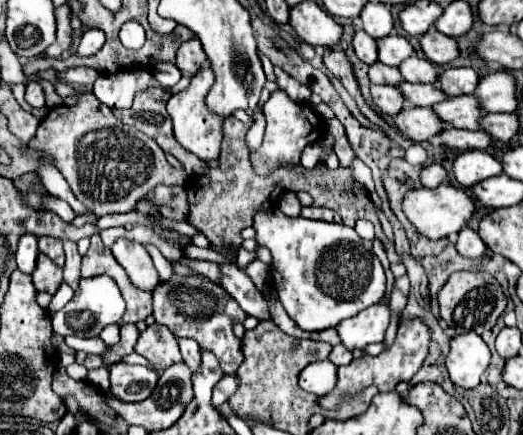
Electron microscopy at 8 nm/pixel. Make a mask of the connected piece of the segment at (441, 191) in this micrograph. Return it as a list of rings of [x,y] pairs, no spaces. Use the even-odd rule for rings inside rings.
[[[439,184],[433,190],[413,188],[403,196],[401,206],[407,220],[417,228],[419,234],[425,234],[429,240],[439,240],[449,234],[457,234],[465,226],[465,222],[473,216],[473,210],[475,210],[475,202],[465,190],[453,188],[449,184]]]

